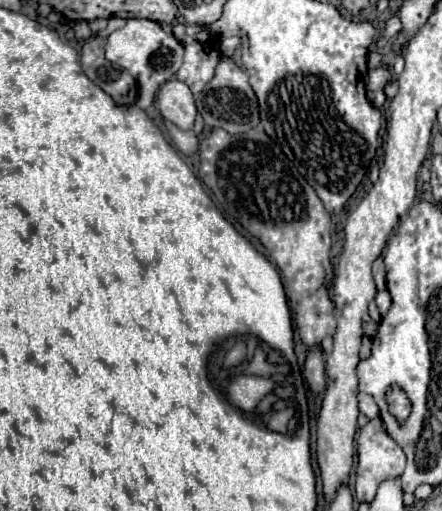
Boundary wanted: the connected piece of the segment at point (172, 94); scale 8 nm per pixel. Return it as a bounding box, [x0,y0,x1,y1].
[156,78,196,130]

